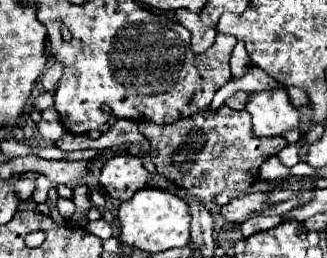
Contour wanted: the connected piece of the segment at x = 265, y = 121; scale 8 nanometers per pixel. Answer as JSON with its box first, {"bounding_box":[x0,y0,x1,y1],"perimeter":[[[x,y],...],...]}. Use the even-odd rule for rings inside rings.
{"bounding_box":[246,89,300,135],"perimeter":[[[284,89],[250,93],[246,111],[252,117],[256,135],[282,135],[288,129],[300,127],[298,109],[290,105]]]}

